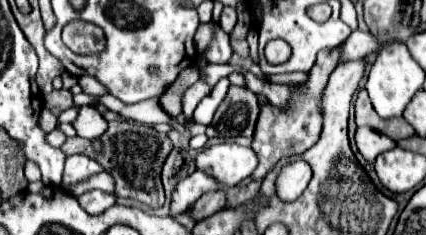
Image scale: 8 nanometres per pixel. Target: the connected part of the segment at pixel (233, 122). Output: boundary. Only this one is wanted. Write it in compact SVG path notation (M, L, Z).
M231 86L225 100L213 116L213 124L207 128L207 136L231 138L231 136L253 136L255 122L259 116L257 96L241 86Z

